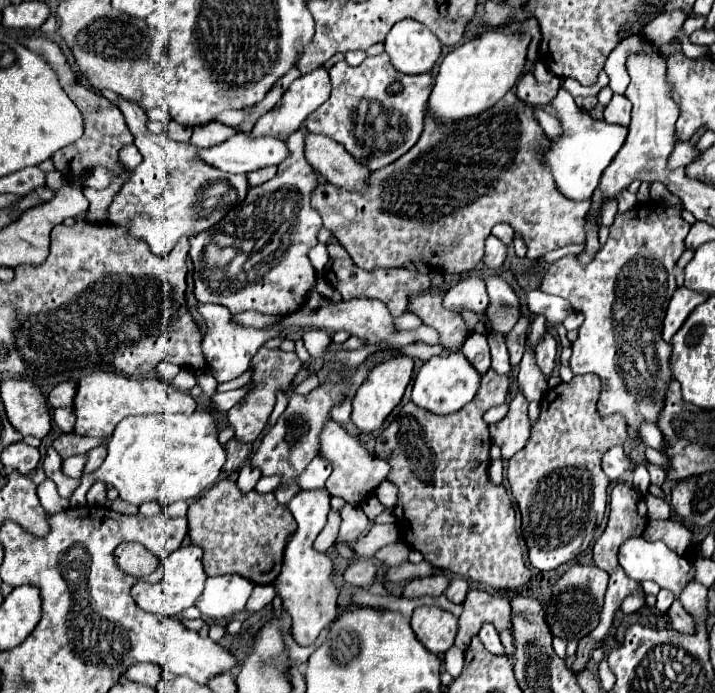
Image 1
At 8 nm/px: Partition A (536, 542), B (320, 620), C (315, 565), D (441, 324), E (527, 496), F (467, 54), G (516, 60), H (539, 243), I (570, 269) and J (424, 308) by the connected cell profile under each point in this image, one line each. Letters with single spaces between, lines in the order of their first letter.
A E
B C
D J
F G
H
I

